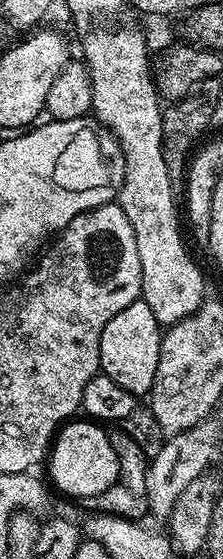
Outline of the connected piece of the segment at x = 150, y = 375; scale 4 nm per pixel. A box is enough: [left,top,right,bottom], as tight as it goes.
[99,301,161,397]

